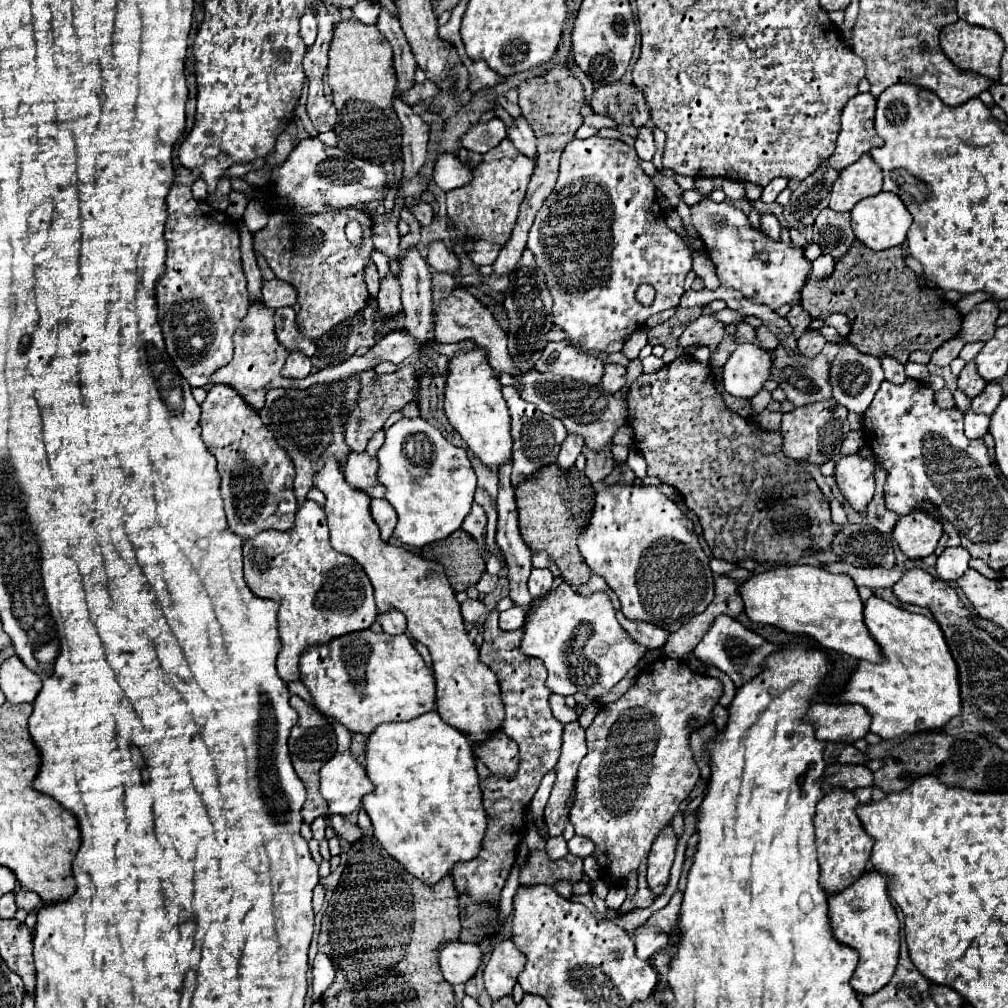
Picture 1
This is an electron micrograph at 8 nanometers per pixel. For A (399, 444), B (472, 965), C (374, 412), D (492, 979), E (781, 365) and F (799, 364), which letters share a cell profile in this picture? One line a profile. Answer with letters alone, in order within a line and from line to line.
A
B
C
D
E F

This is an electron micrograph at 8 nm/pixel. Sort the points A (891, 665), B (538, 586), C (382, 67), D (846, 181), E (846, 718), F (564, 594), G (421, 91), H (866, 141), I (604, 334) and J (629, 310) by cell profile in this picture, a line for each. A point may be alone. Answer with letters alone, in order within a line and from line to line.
A
B
C
D
E
F
G
H
I J

